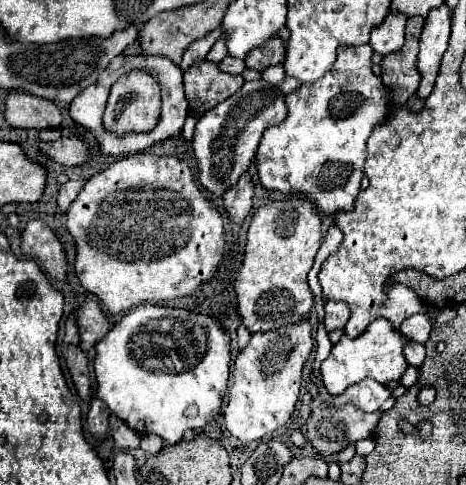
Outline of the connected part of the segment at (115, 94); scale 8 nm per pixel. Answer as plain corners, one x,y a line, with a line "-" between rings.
131,71
123,75
113,87
111,95
105,107
103,115
103,127
105,131
123,137
127,133
145,133
153,131
159,123
159,113
161,113
161,89
159,83
147,73
147,71

